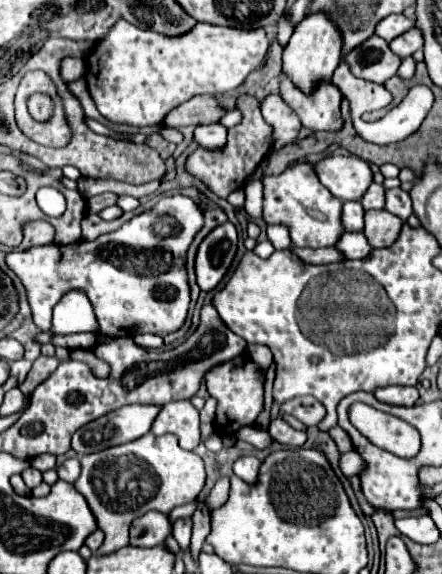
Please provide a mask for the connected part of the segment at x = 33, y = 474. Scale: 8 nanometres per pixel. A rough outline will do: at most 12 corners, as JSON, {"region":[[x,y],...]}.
{"region":[[28,466],[20,476],[30,490],[42,482],[42,472]]}

